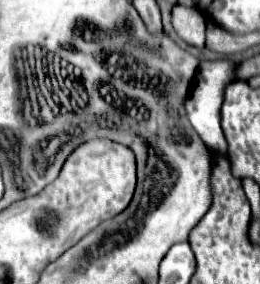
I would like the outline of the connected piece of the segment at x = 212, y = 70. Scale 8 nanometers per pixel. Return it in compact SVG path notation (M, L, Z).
M222 59L220 61L202 61L196 71L192 89L184 101L186 117L192 123L194 131L198 133L198 137L204 141L204 145L208 149L212 149L220 155L224 155L224 151L226 151L226 139L220 129L220 107L224 101L224 87L228 83L232 83L232 75L234 75L234 65L228 61L222 61Z

